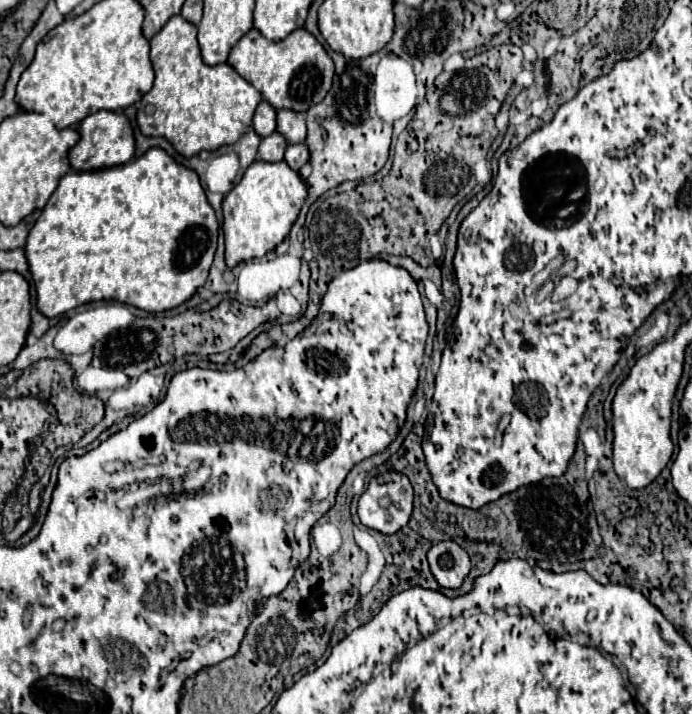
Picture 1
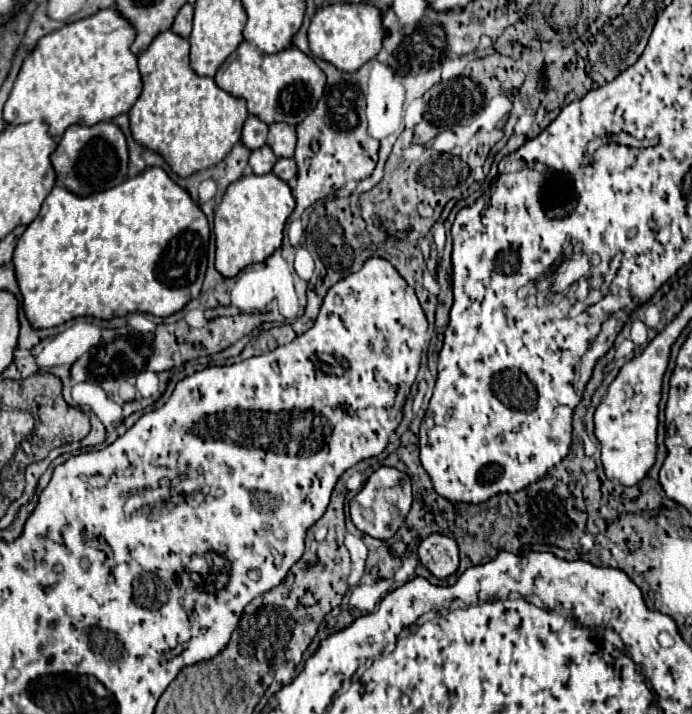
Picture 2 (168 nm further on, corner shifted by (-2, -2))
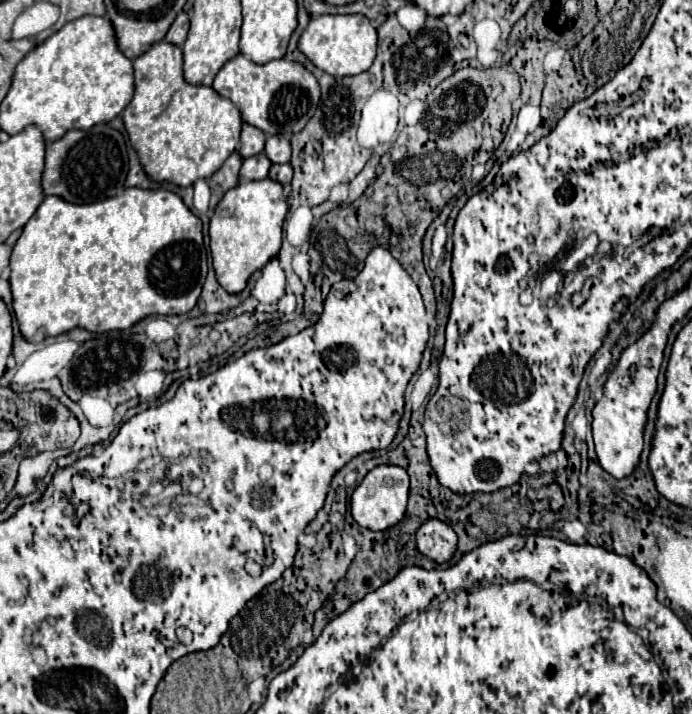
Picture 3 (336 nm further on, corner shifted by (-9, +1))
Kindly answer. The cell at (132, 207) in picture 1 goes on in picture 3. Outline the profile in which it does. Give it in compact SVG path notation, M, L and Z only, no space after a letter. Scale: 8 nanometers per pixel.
M126 188L122 194L106 198L102 202L92 204L72 204L66 202L60 196L46 196L36 214L26 222L22 236L18 238L12 258L10 258L10 284L12 284L12 310L16 314L16 320L20 324L20 332L26 340L32 340L38 332L44 336L58 336L64 332L70 332L76 326L82 326L90 332L106 332L106 330L124 330L136 324L144 316L166 316L166 314L184 314L190 312L202 292L208 264L206 264L206 248L204 248L204 236L202 236L202 220L190 212L190 208L184 204L184 200L166 188Z

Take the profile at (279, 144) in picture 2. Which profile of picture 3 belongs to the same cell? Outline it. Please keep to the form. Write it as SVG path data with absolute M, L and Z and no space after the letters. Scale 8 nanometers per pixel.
M274 134L274 136L268 136L266 140L266 156L274 162L274 164L284 164L290 160L292 156L292 146L290 146L290 140L280 136L280 134Z

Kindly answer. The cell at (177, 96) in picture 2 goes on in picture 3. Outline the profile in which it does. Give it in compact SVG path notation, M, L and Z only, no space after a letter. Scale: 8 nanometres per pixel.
M166 40L156 42L148 52L134 60L134 78L136 92L128 108L122 112L122 118L128 130L128 138L136 148L146 174L158 182L168 180L178 186L190 186L200 178L210 178L240 144L240 110L228 98L220 96L212 86L188 84L184 78L182 48Z

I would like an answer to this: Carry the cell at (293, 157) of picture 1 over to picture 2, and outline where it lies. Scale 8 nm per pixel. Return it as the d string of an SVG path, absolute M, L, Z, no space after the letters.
M279 159L279 161L275 163L275 167L273 167L273 173L275 173L279 179L283 179L283 181L289 183L289 181L297 175L297 165L295 165L293 159Z

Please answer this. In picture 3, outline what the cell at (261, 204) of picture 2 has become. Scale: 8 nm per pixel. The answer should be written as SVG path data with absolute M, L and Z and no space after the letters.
M270 178L252 182L242 180L218 202L210 218L210 250L216 278L228 292L242 292L250 274L260 270L268 260L272 260L272 256L278 254L282 244L282 224L288 208L284 186Z

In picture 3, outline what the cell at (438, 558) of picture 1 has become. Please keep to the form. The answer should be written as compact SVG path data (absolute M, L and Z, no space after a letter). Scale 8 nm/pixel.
M436 518L424 522L418 528L416 542L418 542L418 550L438 564L448 562L458 548L456 532L448 524L440 522Z

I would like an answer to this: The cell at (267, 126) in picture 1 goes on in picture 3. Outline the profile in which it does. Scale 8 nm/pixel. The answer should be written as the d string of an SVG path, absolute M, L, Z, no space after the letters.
M250 124L242 126L240 150L238 150L242 154L242 158L248 158L248 156L254 156L254 154L262 152L264 144L266 144L266 134L260 128L250 126Z

